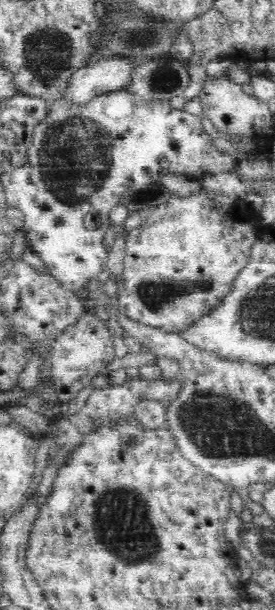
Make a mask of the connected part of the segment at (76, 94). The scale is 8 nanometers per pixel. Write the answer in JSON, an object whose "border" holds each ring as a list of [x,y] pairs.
{"border":[[[100,57],[71,75],[62,100],[72,106],[86,106],[92,99],[124,89],[135,67],[130,58]]]}

